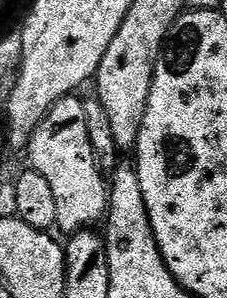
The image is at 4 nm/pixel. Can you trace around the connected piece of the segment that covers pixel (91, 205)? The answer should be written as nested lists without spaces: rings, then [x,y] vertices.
[[[77,94],[64,96],[48,109],[30,138],[29,151],[29,166],[48,180],[56,200],[57,230],[73,233],[103,222],[108,210],[108,179],[98,167],[99,152],[88,137],[84,103]]]

